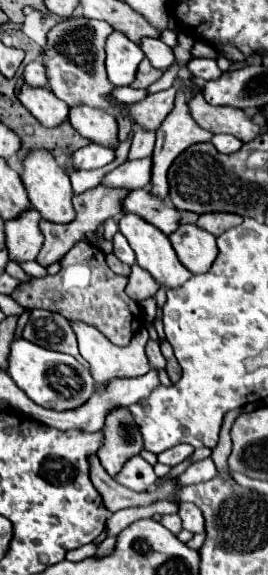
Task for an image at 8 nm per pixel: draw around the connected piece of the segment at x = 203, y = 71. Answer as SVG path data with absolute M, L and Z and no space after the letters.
M192 58L188 62L188 70L194 78L202 78L206 82L214 80L214 78L220 78L220 74L222 74L216 60L212 60L212 58Z

